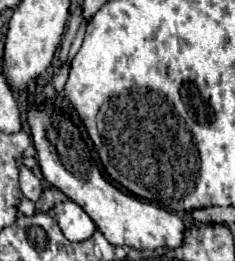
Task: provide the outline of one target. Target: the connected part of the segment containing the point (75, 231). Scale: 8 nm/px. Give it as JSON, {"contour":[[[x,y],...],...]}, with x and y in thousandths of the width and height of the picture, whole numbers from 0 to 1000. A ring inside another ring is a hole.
{"contour":[[[306,766],[255,774],[230,789],[230,828],[298,927],[357,927],[409,889],[391,835]]]}

